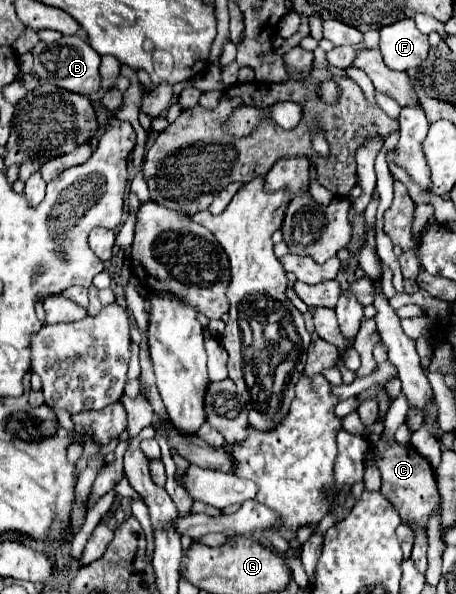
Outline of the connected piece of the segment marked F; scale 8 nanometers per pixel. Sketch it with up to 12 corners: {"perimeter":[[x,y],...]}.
{"perimeter":[[406,18],[380,28],[392,70],[416,68],[428,36]]}

